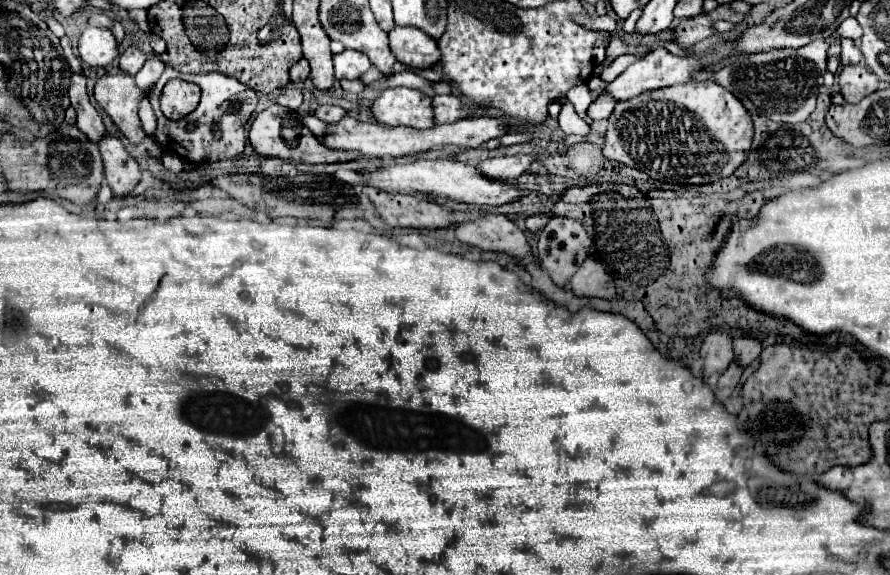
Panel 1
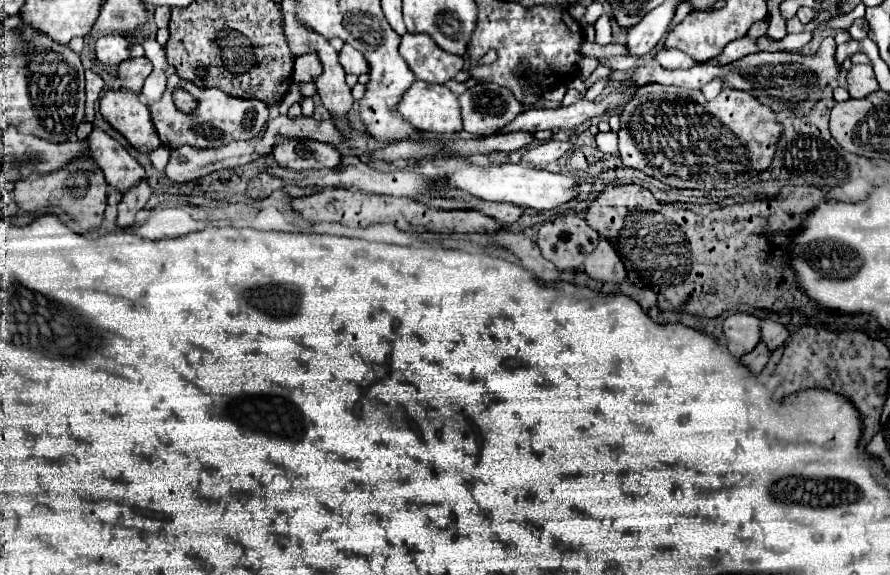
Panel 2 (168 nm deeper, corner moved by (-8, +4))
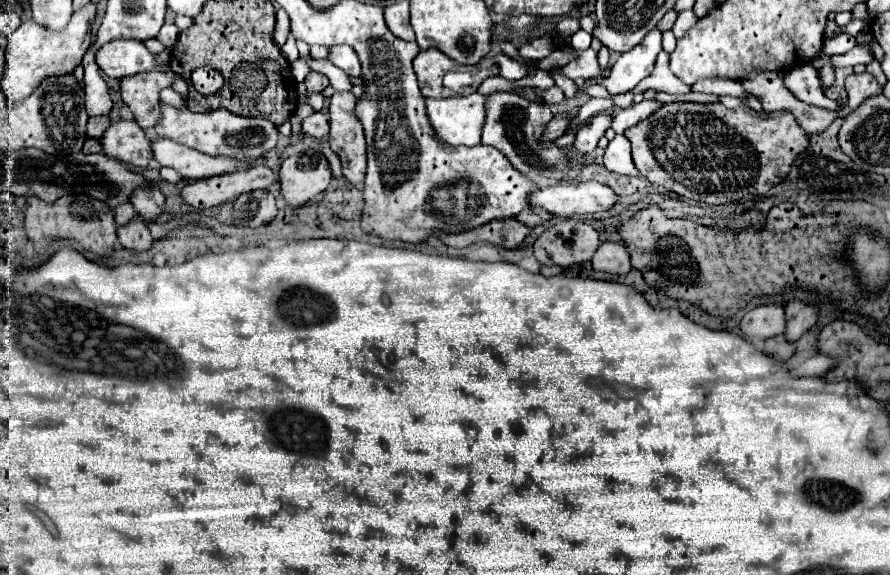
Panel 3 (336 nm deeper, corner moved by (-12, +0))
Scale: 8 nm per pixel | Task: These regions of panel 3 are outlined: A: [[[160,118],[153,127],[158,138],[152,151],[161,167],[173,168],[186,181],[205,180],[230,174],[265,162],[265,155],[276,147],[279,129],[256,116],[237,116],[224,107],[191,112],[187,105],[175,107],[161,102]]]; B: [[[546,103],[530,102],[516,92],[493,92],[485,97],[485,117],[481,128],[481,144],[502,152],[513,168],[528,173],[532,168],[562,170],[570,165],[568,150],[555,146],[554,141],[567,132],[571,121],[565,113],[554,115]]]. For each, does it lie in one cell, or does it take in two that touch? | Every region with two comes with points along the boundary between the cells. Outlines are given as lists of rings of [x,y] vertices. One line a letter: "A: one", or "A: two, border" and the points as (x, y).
A: two, border (158, 137), (172, 139), (210, 154), (233, 155), (236, 158), (264, 155)
B: two, border (555, 115), (545, 125), (540, 135), (545, 142), (553, 142)

